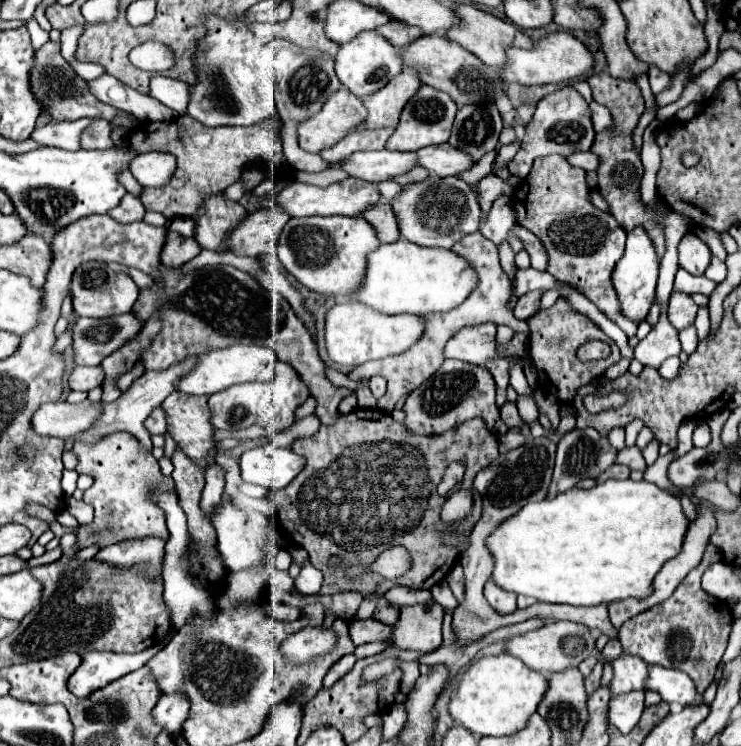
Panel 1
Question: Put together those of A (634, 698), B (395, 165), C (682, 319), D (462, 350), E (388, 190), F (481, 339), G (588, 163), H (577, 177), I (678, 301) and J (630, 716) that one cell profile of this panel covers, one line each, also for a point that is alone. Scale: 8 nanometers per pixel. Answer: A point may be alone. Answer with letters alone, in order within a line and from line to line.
A J
B
C I
D F
E
G
H

